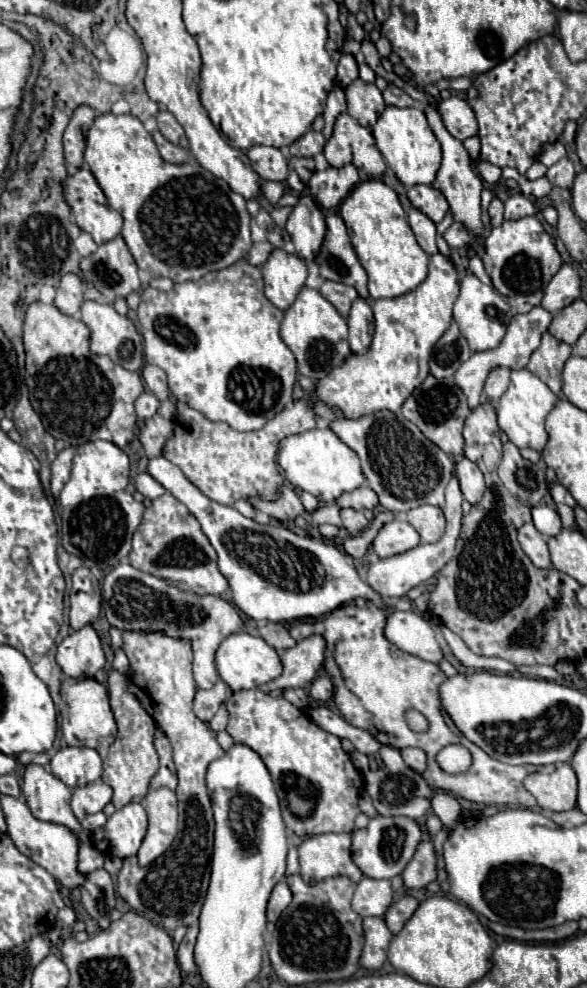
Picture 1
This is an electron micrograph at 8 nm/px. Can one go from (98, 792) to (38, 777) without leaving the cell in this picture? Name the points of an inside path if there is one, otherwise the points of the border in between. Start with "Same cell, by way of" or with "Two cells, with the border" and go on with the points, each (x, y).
Two cells, with the border (73, 789), (70, 804), (72, 810), (74, 811), (74, 816), (76, 816), (76, 818), (79, 821), (81, 821)

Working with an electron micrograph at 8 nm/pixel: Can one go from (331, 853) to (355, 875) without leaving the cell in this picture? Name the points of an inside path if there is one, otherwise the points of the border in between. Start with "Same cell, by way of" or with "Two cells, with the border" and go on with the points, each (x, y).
Same cell, by way of (346, 861)

